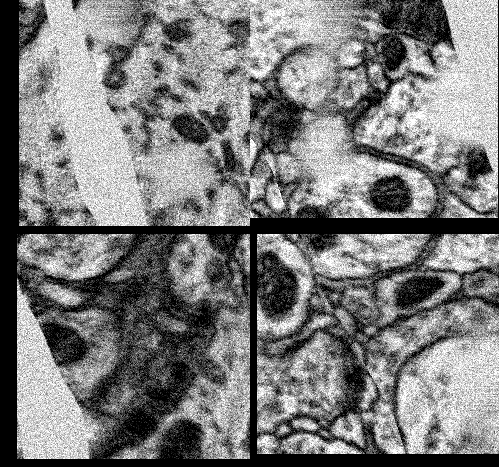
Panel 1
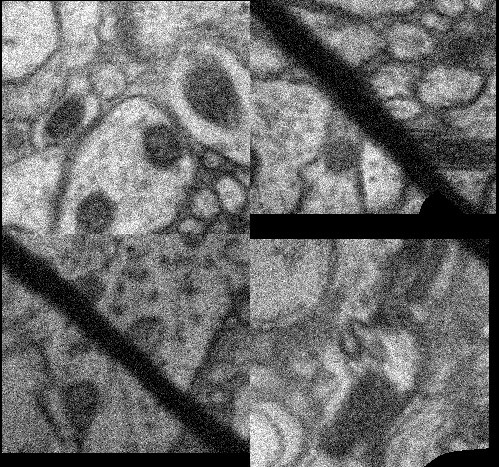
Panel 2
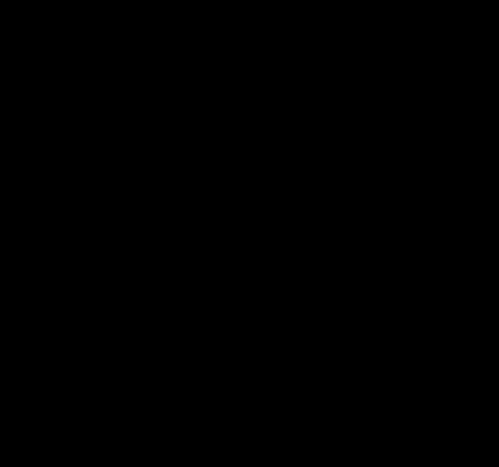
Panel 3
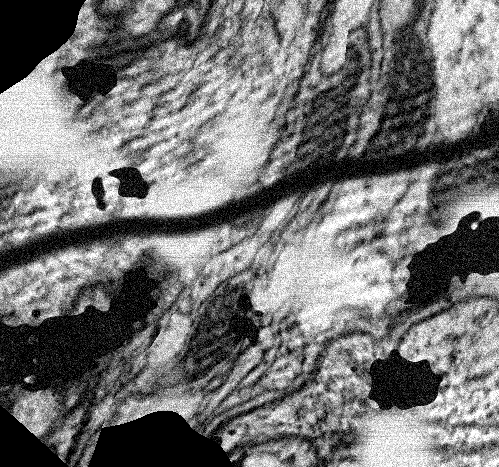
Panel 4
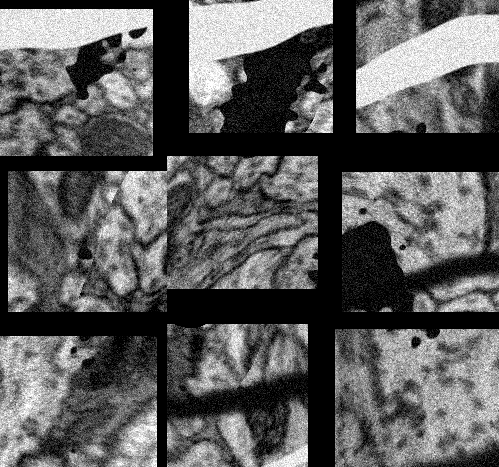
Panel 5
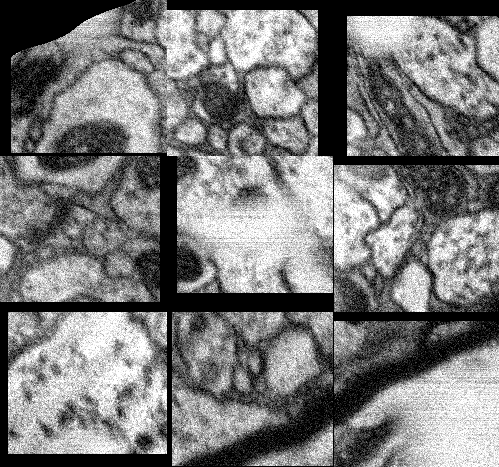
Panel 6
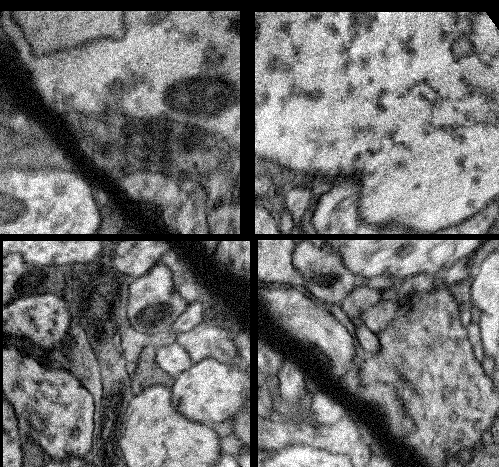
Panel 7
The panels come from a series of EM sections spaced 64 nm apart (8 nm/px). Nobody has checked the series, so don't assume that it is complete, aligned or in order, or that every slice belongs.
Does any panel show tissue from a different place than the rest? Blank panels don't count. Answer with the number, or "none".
4

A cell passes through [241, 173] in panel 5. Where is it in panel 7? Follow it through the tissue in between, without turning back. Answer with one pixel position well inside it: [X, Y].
[207, 391]

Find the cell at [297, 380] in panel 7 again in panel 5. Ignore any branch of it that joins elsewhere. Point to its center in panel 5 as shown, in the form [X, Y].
[70, 115]

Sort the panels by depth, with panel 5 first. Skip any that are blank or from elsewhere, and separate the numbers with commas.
5, 6, 2, 1, 7

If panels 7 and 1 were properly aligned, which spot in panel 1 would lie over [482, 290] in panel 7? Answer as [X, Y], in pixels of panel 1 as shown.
[342, 445]

